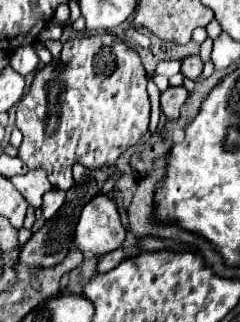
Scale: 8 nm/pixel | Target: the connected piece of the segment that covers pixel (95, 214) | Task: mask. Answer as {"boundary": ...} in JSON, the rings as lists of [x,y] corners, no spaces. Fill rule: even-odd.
{"boundary":[[[98,195],[80,213],[76,225],[76,247],[88,255],[106,255],[124,243],[126,231],[116,209],[116,203],[108,195]]]}

